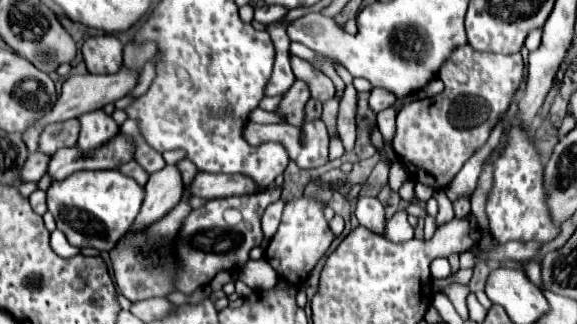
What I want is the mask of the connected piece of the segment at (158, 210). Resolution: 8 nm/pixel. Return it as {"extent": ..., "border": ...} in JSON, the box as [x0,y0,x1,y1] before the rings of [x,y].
{"extent":[135,164,183,228],"border":[[[167,164],[163,170],[151,174],[145,186],[145,200],[135,220],[137,228],[145,228],[155,220],[163,218],[183,194],[183,182],[177,164]]]}

